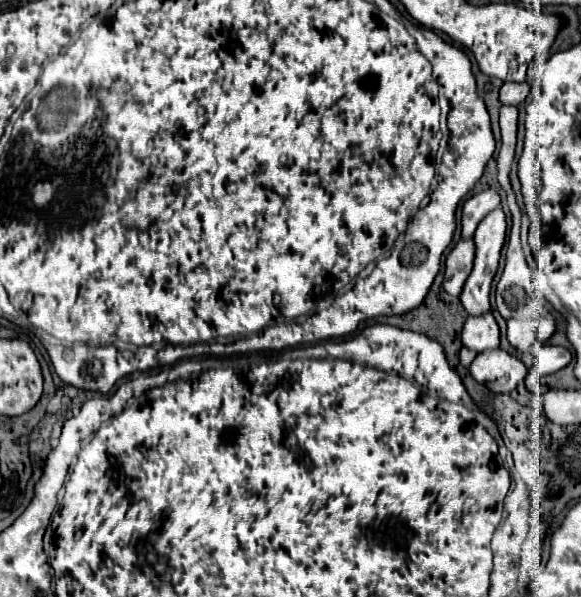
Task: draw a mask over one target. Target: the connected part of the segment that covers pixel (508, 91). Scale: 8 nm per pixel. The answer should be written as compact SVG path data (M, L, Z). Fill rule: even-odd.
M503 82L503 86L499 88L499 102L501 104L511 104L517 106L521 102L525 102L525 98L529 96L531 86L527 82Z

